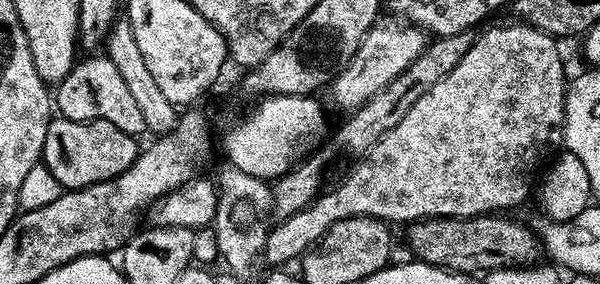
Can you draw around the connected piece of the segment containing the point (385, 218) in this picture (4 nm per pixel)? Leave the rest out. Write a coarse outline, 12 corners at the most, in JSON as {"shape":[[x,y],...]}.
{"shape":[[486,25],[270,267],[339,220],[512,211],[563,138],[558,39]]}

